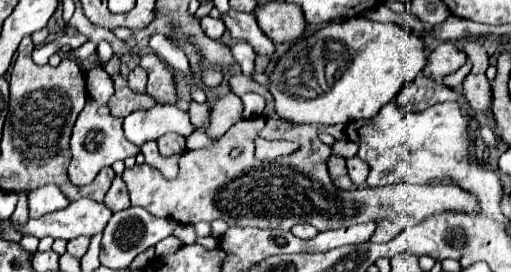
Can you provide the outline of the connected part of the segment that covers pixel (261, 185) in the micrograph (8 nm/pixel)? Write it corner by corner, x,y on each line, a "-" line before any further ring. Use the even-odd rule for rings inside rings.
257,117
257,119
247,119
247,121
237,121
221,139
217,139
213,145
209,145
209,147
203,147
203,149
195,149
195,151
187,151
187,153
183,153
181,157
179,157
179,175
175,177
175,179
165,179
163,175
161,175
161,171
159,169
155,169
155,167
149,167
149,165
135,165
133,169
125,169
125,173
123,173
123,181
125,181
125,187
127,187
127,191
129,191
129,197
131,197
131,205
137,205
137,207
143,207
143,209
147,209
151,215
155,215
155,217
171,217
173,221
177,221
177,223
185,223
185,225
189,225
189,223
199,223
199,221
213,221
213,219
223,219
223,221
227,221
229,223
229,227
233,225
237,225
237,227
259,227
259,229
273,229
273,227
291,227
291,219
293,219
293,211
303,211
301,213
301,217
305,217
305,221
309,221
313,227
317,227
319,231
327,231
327,229
339,229
339,227
349,227
349,225
357,225
357,223
367,223
367,221
373,221
373,223
377,223
377,229
375,229
375,233
373,233
373,237
371,237
371,241
373,243
385,243
385,241
389,241
389,239
393,239
395,235
399,235
405,227
411,227
411,225
417,225
421,219
427,219
429,215
433,215
433,213
437,213
437,211
473,211
473,207
477,207
477,203
473,203
473,195
465,195
465,191
461,191
459,187
445,187
445,185
409,185
409,183
401,183
401,185
393,185
393,187
375,187
375,189
355,189
355,191
339,191
337,187
333,187
333,183
331,183
331,179
329,179
329,173
327,173
327,159
331,157
331,147
329,145
325,145
325,143
321,143
319,141
319,127
317,125
307,125
307,127
285,127
285,123
277,123
275,119
265,119
265,117
-
257,137
261,137
261,139
285,139
285,141
297,141
299,145
301,145
301,149
297,151
297,153
293,153
293,155
287,155
287,157
279,157
277,161
259,161
259,159
255,159
255,145
253,145
253,141
257,139
-
233,147
239,147
241,149
241,155
237,157
237,159
233,159
229,153
231,153
231,149

